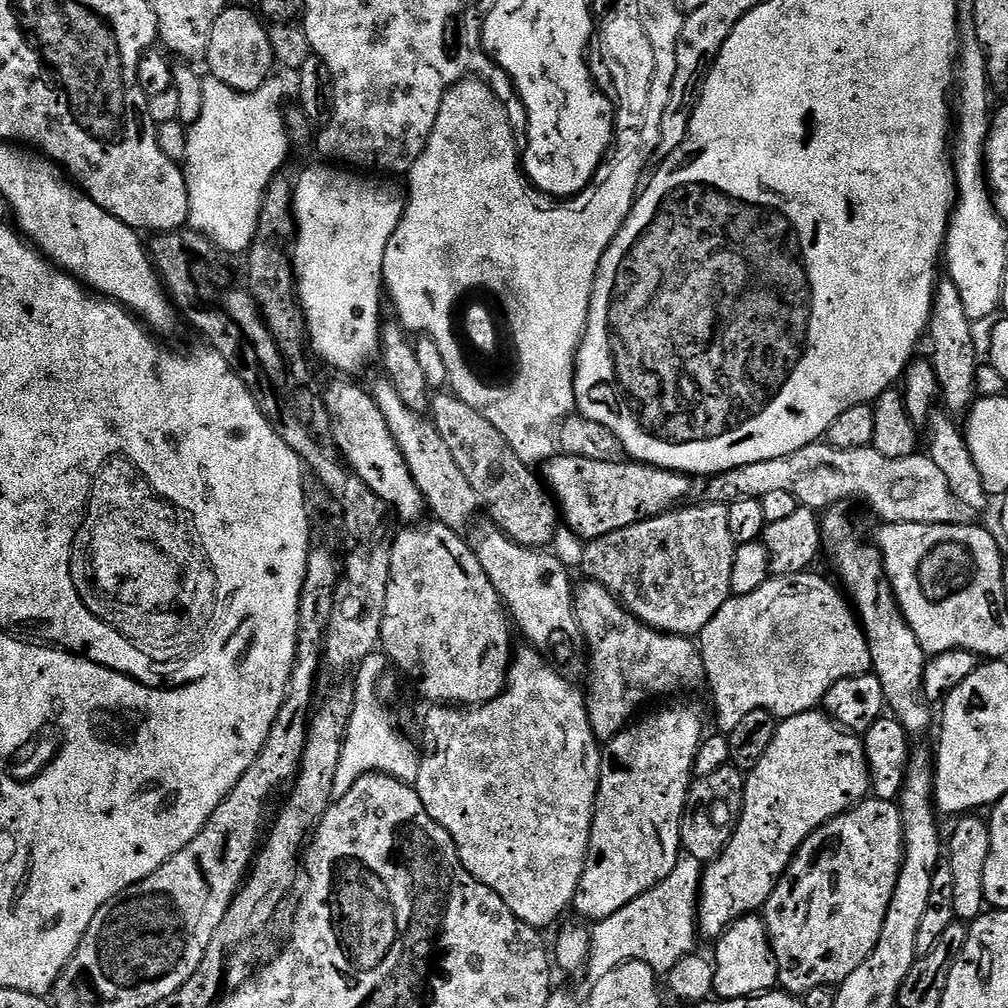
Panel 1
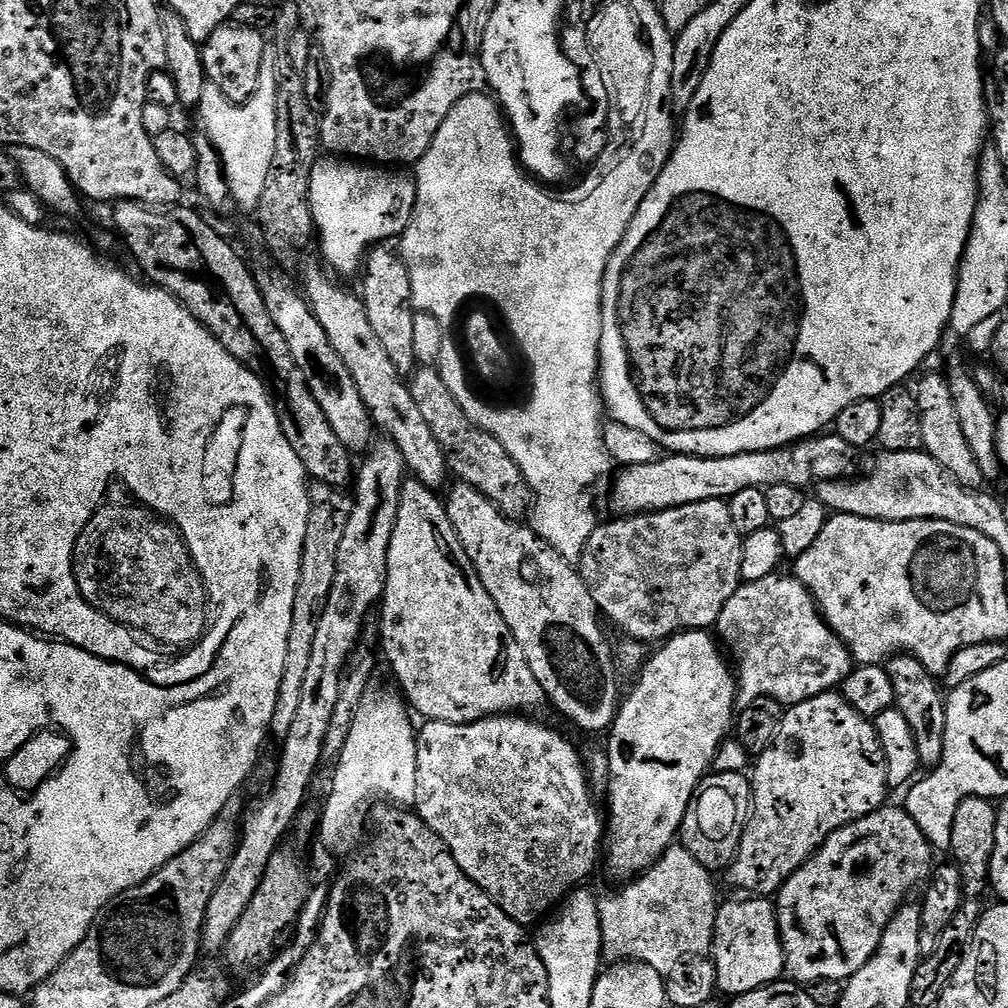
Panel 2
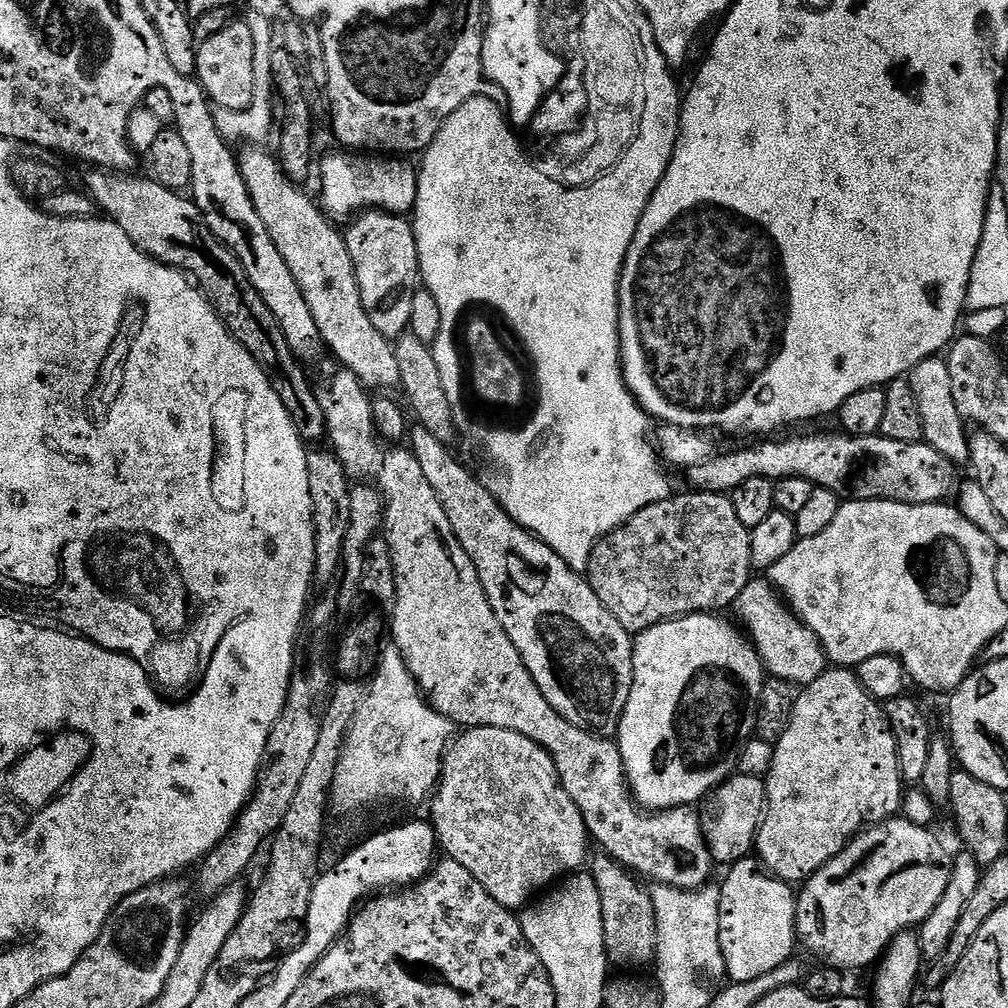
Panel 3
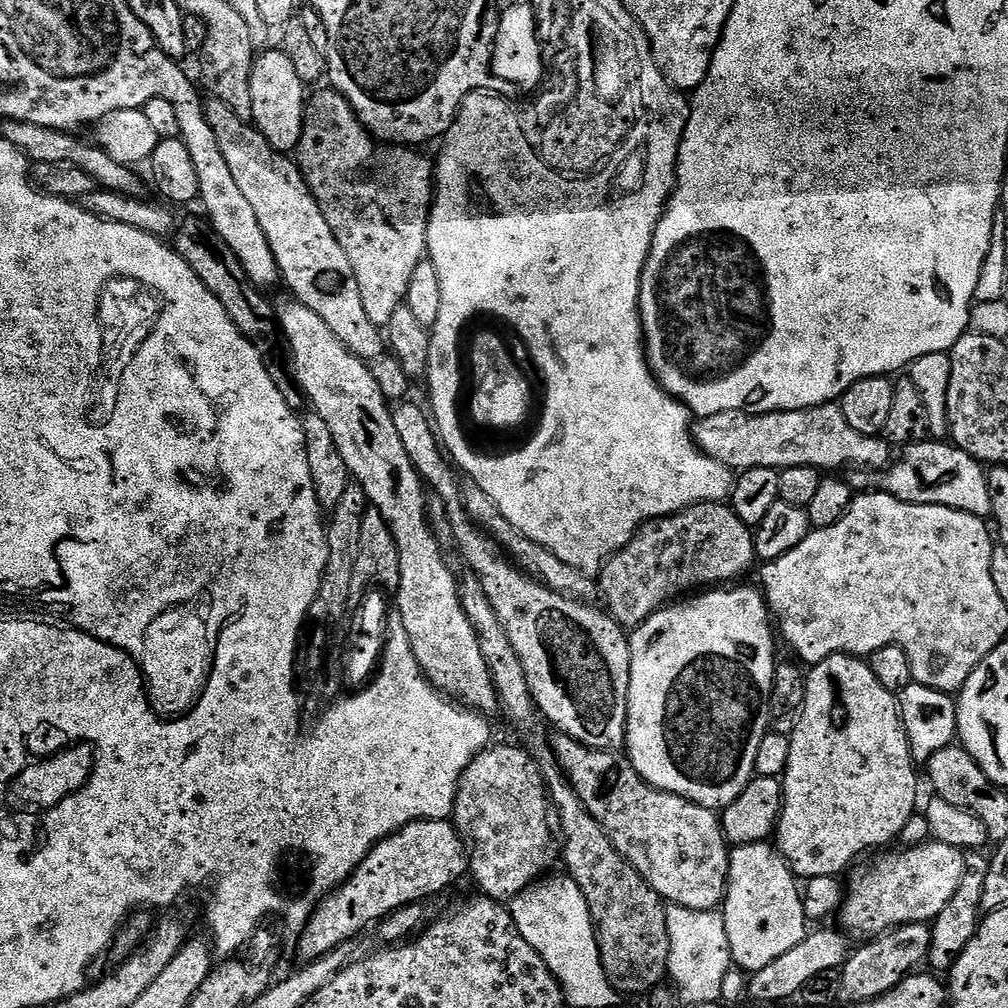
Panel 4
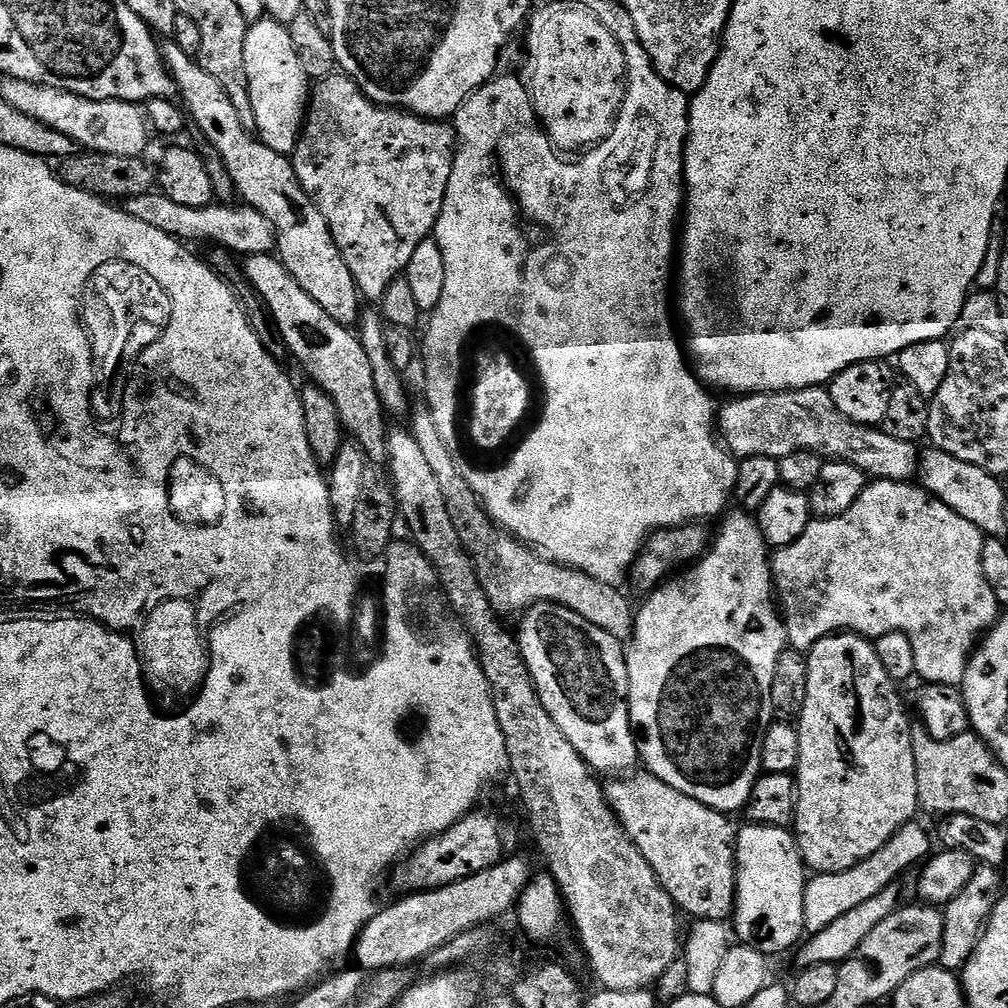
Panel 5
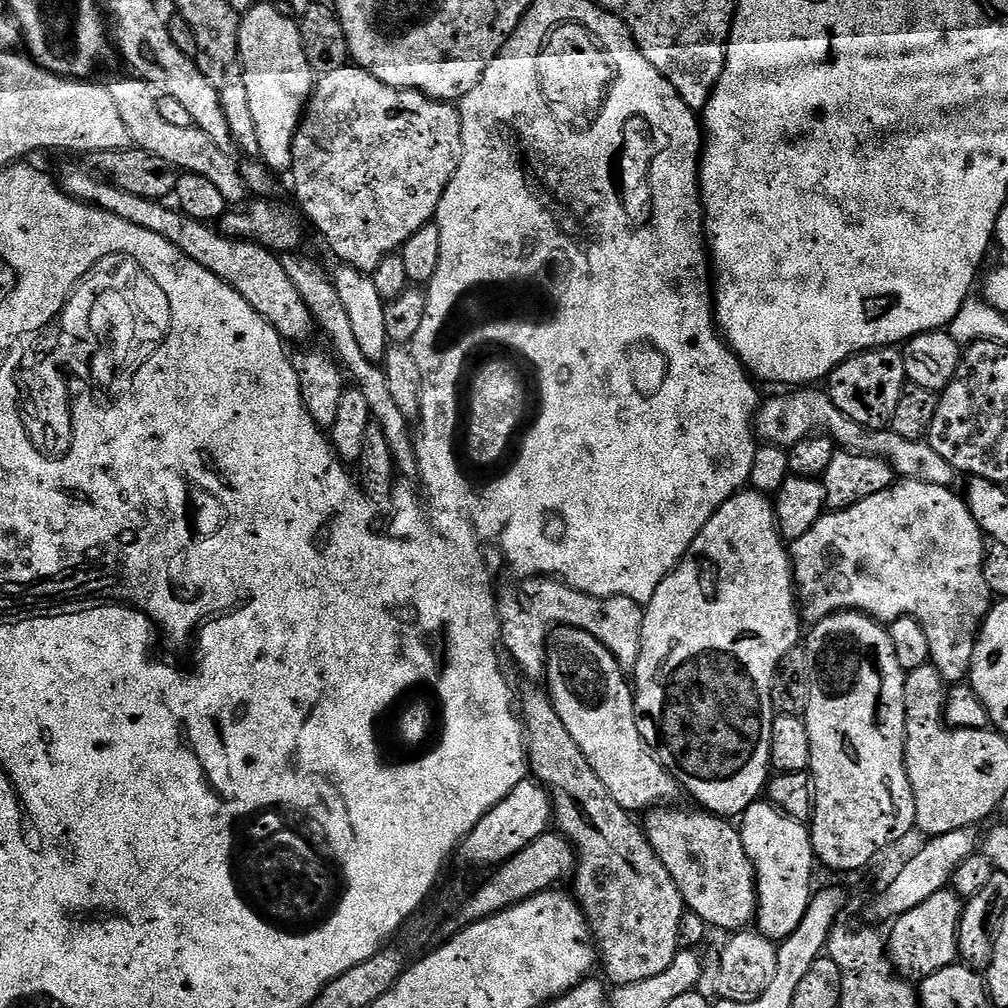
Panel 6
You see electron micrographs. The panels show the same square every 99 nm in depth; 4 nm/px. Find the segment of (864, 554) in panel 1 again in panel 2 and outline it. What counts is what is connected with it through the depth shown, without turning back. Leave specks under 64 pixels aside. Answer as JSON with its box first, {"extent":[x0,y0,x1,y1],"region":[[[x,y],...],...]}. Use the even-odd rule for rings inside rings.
{"extent":[886,654,946,769],"region":[[[897,654],[891,657],[886,667],[890,682],[894,684],[894,707],[905,716],[910,730],[914,733],[920,763],[925,769],[934,769],[942,762],[942,750],[946,750],[945,693],[938,687],[937,677],[929,674],[926,666],[922,666],[922,662],[918,662],[910,654]]]}

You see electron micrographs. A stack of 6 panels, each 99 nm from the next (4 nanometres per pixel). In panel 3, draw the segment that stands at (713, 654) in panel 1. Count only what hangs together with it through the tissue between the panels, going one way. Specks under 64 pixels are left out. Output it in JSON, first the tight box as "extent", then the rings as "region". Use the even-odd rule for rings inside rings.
{"extent":[734,578,830,686],"region":[[[764,578],[749,580],[746,590],[738,594],[734,605],[735,619],[750,637],[752,645],[764,664],[765,673],[777,680],[785,680],[793,686],[803,686],[814,682],[829,667],[830,661],[824,655],[824,647],[791,608],[779,592]]]}

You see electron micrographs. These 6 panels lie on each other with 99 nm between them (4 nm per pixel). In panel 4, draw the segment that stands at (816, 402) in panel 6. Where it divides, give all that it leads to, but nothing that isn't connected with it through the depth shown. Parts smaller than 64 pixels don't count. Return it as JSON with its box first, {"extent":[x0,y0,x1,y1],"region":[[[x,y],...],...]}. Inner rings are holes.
{"extent":[692,402,894,472],"region":[[[836,402],[806,410],[766,414],[723,412],[701,416],[693,423],[692,438],[710,459],[733,470],[758,466],[777,470],[790,466],[814,466],[821,470],[848,468],[878,472],[887,468],[894,459],[893,445],[880,436],[858,434],[858,430],[846,422],[846,414],[842,414]]]}

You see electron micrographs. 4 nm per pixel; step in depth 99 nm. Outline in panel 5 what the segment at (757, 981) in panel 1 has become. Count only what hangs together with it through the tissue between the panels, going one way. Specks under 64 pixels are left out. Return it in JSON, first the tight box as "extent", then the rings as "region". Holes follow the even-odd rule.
{"extent":[734,822,806,958],"region":[[[751,822],[745,823],[745,825],[745,828],[741,827],[736,834],[736,906],[734,909],[736,932],[734,928],[734,936],[741,945],[748,945],[758,952],[763,952],[768,958],[774,958],[779,952],[790,951],[789,953],[791,953],[793,949],[801,943],[802,937],[805,935],[803,924],[803,892],[806,883],[806,875],[804,876],[804,872],[806,873],[806,865],[800,853],[800,848],[796,845],[796,837],[789,829],[779,828],[778,826],[766,826],[765,824],[754,824]]]}

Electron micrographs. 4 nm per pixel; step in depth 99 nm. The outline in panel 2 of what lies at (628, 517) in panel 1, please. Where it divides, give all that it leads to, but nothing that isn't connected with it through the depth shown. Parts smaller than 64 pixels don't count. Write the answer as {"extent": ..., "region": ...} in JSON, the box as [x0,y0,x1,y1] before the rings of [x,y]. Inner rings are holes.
{"extent":[612,434,857,518],"region":[[[817,434],[807,440],[797,440],[787,448],[733,456],[687,456],[681,452],[664,454],[654,462],[629,464],[619,469],[620,477],[612,484],[612,508],[616,511],[613,513],[623,518],[639,516],[642,512],[690,506],[694,502],[729,501],[734,494],[738,494],[738,490],[765,489],[772,484],[807,489],[821,480],[851,477],[857,471],[856,456],[857,449],[842,442],[842,438],[835,434]]]}

